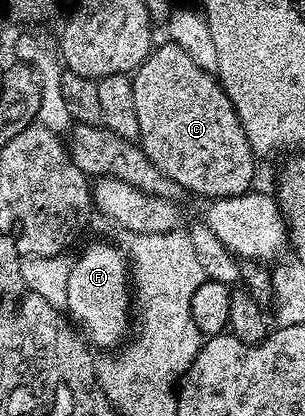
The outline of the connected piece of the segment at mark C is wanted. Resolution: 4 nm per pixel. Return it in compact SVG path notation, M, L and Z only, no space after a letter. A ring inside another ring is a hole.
M160 44L132 76L142 150L187 193L223 200L251 191L256 155L217 75L200 70L180 46Z

